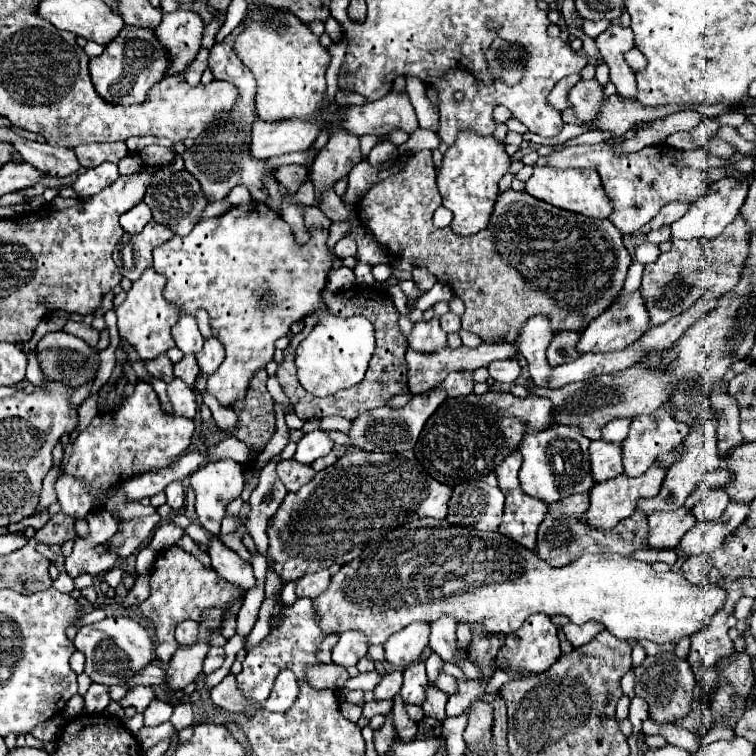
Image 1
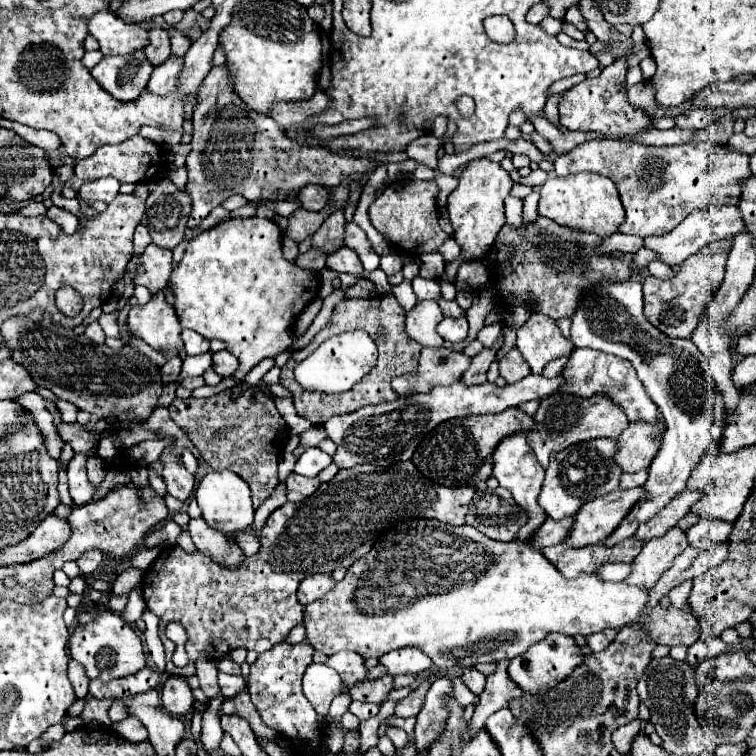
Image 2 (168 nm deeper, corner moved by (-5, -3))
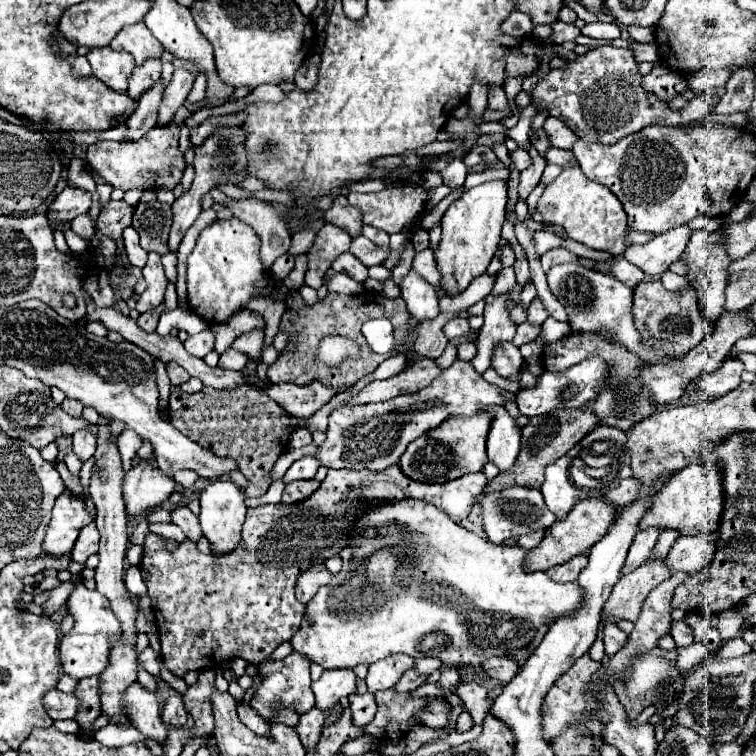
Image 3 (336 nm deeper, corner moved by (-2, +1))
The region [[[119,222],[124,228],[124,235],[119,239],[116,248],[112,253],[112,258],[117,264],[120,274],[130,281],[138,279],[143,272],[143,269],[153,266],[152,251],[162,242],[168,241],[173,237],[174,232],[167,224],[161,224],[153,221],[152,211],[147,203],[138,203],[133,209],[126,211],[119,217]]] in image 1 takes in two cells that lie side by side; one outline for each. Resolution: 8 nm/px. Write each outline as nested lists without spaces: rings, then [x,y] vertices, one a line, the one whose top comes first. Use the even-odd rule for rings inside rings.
[[[144,202],[138,203],[133,209],[119,217],[121,227],[129,234],[140,233],[150,220],[153,220],[152,211]]]
[[[150,220],[140,233],[125,232],[112,253],[120,274],[130,281],[138,279],[143,269],[153,266],[152,251],[155,247],[171,239],[173,235],[169,225],[153,220]]]

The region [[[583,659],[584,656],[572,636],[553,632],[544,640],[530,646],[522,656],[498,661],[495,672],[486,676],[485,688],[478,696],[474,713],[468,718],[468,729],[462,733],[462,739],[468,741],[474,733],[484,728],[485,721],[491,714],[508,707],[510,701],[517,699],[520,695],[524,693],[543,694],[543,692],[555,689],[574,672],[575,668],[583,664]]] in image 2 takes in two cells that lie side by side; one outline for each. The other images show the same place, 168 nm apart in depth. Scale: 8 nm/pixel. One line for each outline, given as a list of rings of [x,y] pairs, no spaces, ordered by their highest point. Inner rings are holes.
[[[550,633],[544,640],[533,644],[522,656],[517,656],[509,661],[508,674],[511,680],[524,691],[533,695],[543,694],[555,689],[559,683],[566,680],[575,668],[583,664],[584,656],[572,636]]]
[[[508,659],[498,661],[495,672],[486,676],[485,688],[478,696],[474,713],[468,718],[468,729],[462,733],[464,741],[468,741],[474,733],[484,728],[485,721],[491,714],[508,707],[510,701],[524,694],[524,691],[509,677],[509,661]]]

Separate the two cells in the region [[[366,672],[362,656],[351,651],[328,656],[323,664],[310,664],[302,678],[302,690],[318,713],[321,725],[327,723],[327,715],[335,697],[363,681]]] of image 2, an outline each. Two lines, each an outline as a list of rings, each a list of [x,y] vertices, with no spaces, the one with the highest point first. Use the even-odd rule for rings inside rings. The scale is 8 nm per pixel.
[[[338,652],[333,656],[328,656],[324,664],[339,674],[343,684],[343,692],[350,691],[358,682],[363,681],[367,672],[364,659],[357,652]]]
[[[311,663],[302,678],[302,690],[318,713],[319,723],[325,725],[332,701],[343,692],[341,677],[324,663]]]

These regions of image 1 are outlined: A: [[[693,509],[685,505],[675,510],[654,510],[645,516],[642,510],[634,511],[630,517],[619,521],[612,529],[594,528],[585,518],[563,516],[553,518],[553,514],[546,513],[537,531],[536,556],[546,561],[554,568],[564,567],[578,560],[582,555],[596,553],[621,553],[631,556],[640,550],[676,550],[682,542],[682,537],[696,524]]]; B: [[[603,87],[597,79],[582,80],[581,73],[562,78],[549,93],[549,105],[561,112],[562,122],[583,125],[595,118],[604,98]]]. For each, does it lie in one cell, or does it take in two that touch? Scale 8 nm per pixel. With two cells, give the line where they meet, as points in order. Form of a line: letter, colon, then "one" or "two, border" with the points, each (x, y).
A: two, border (647, 516), (647, 542), (654, 548)
B: two, border (581, 80), (567, 93), (566, 100), (568, 104), (561, 112)

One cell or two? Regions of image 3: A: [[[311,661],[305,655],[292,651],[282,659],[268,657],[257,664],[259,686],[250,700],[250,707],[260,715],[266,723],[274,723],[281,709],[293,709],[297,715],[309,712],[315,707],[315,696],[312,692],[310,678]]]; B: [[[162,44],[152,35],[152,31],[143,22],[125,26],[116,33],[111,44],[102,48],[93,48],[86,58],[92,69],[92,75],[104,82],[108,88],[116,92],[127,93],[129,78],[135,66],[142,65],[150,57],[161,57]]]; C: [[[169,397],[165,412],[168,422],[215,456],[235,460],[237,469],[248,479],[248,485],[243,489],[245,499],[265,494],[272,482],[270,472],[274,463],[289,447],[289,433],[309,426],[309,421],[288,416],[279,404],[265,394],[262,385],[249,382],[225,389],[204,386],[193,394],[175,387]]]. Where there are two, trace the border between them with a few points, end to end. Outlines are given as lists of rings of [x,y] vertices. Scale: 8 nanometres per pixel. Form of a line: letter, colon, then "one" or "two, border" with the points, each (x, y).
A: one
B: two, border (108, 46), (117, 50), (124, 49), (137, 64)
C: one

